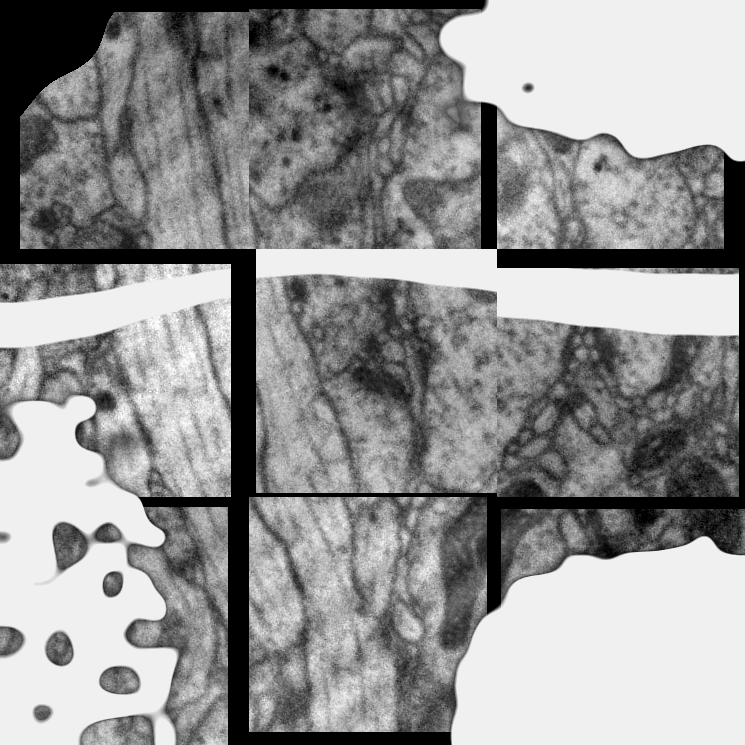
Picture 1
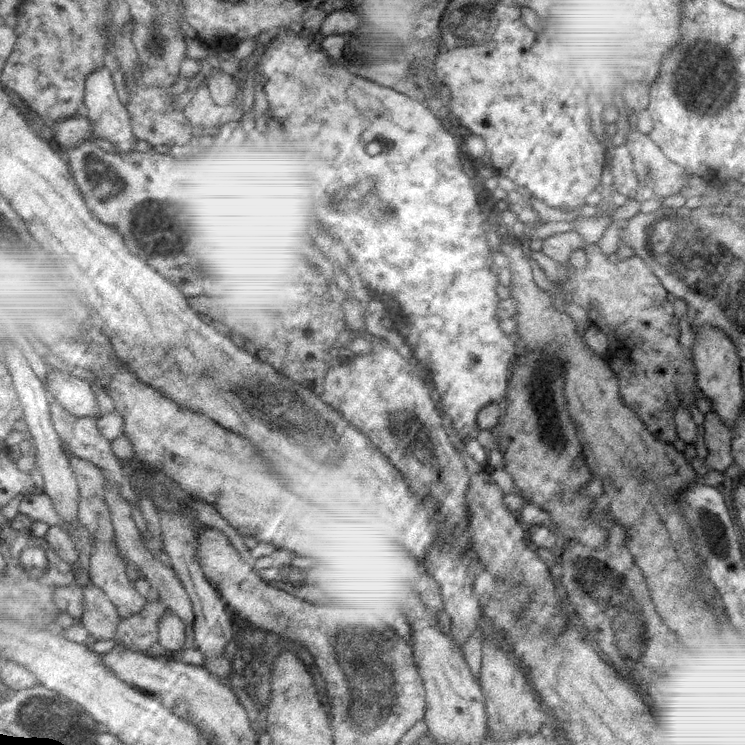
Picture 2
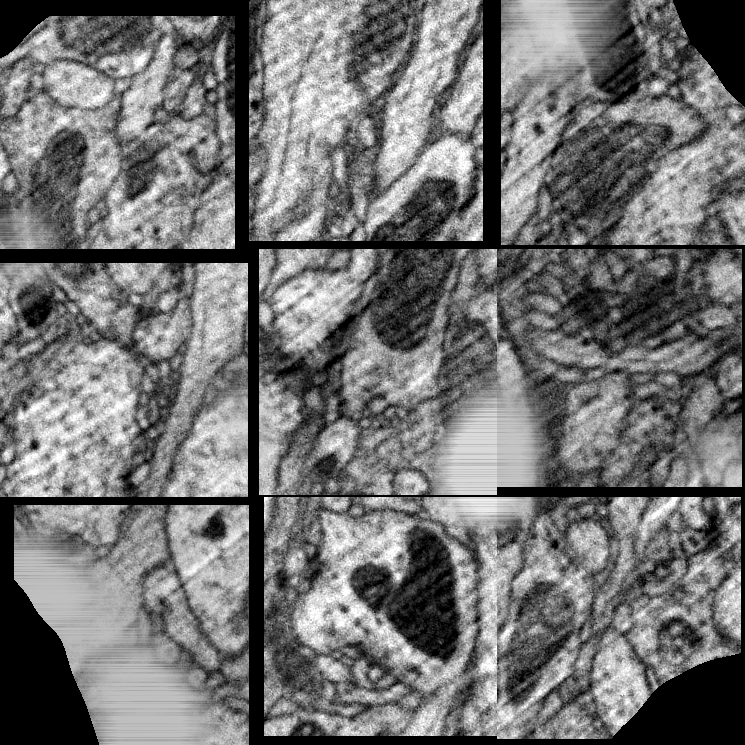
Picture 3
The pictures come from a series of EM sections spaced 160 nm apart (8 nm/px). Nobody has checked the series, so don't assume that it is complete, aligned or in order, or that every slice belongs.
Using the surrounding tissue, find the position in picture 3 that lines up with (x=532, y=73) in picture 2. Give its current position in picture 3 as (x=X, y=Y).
(x=44, y=476)

